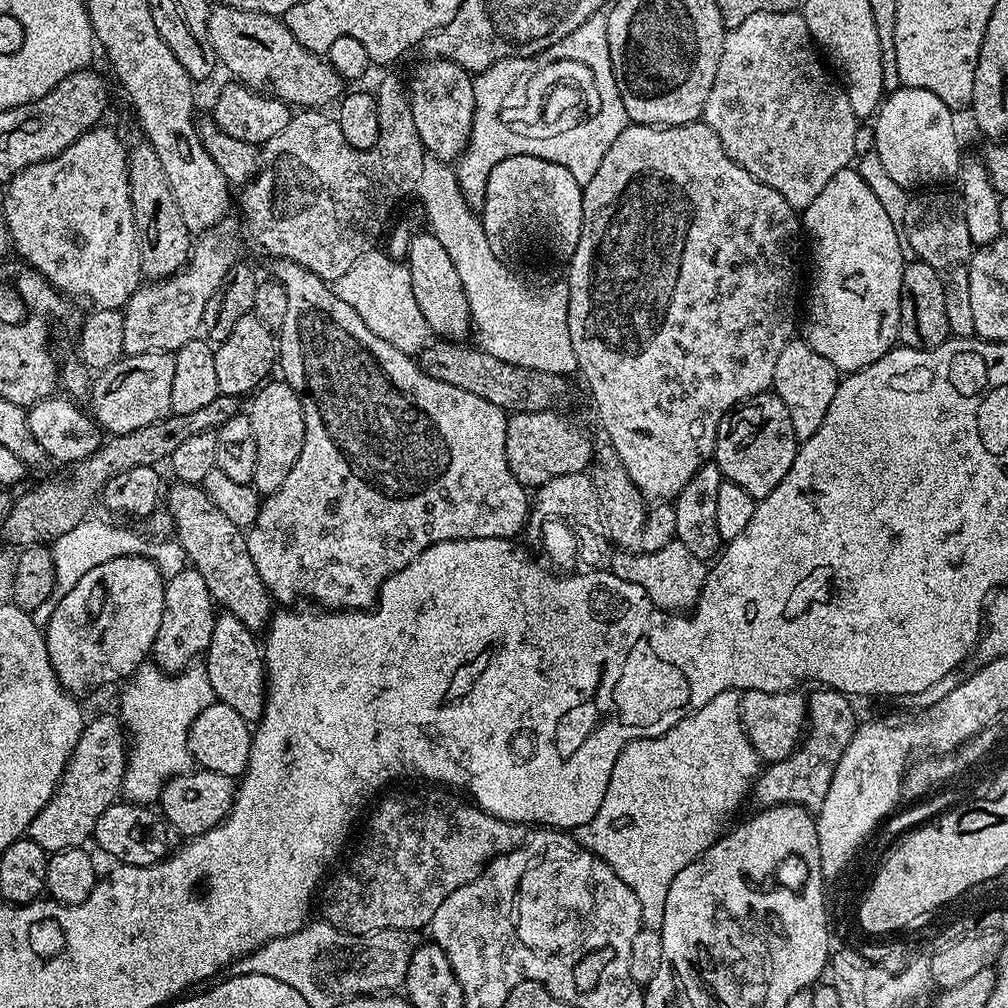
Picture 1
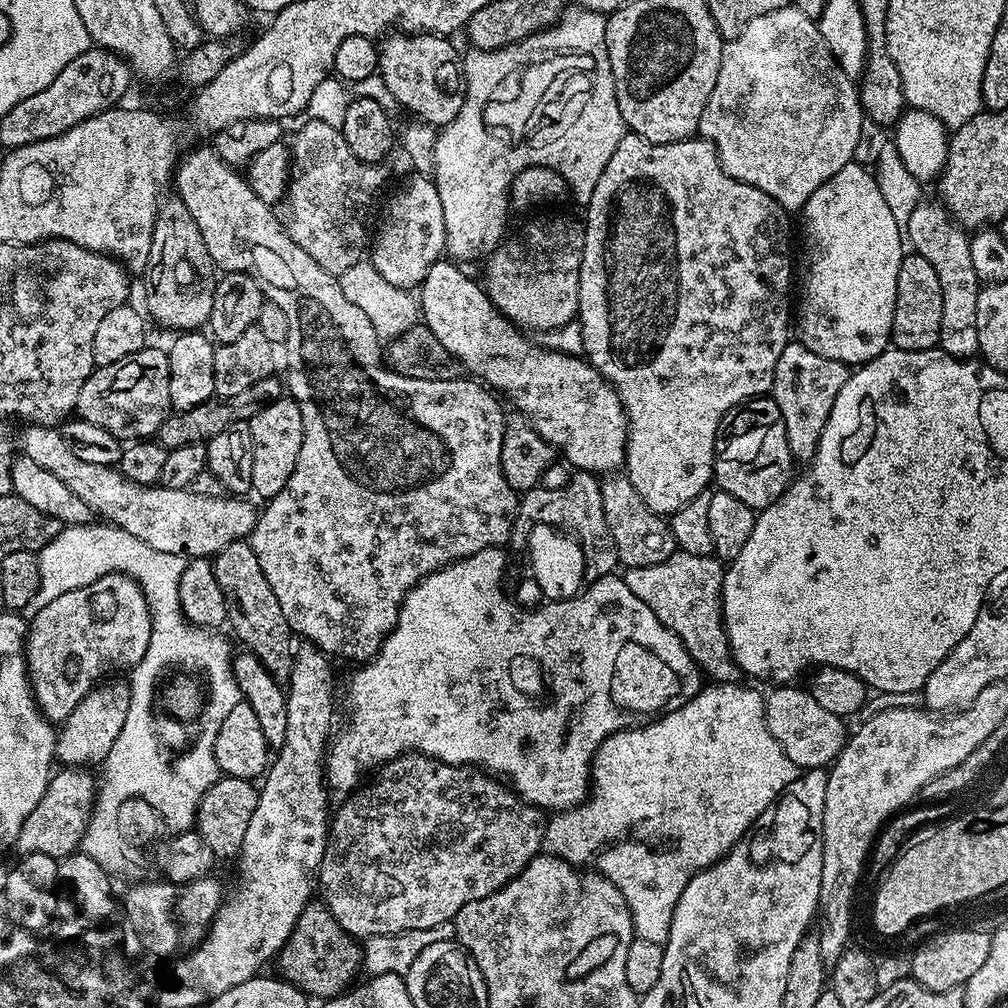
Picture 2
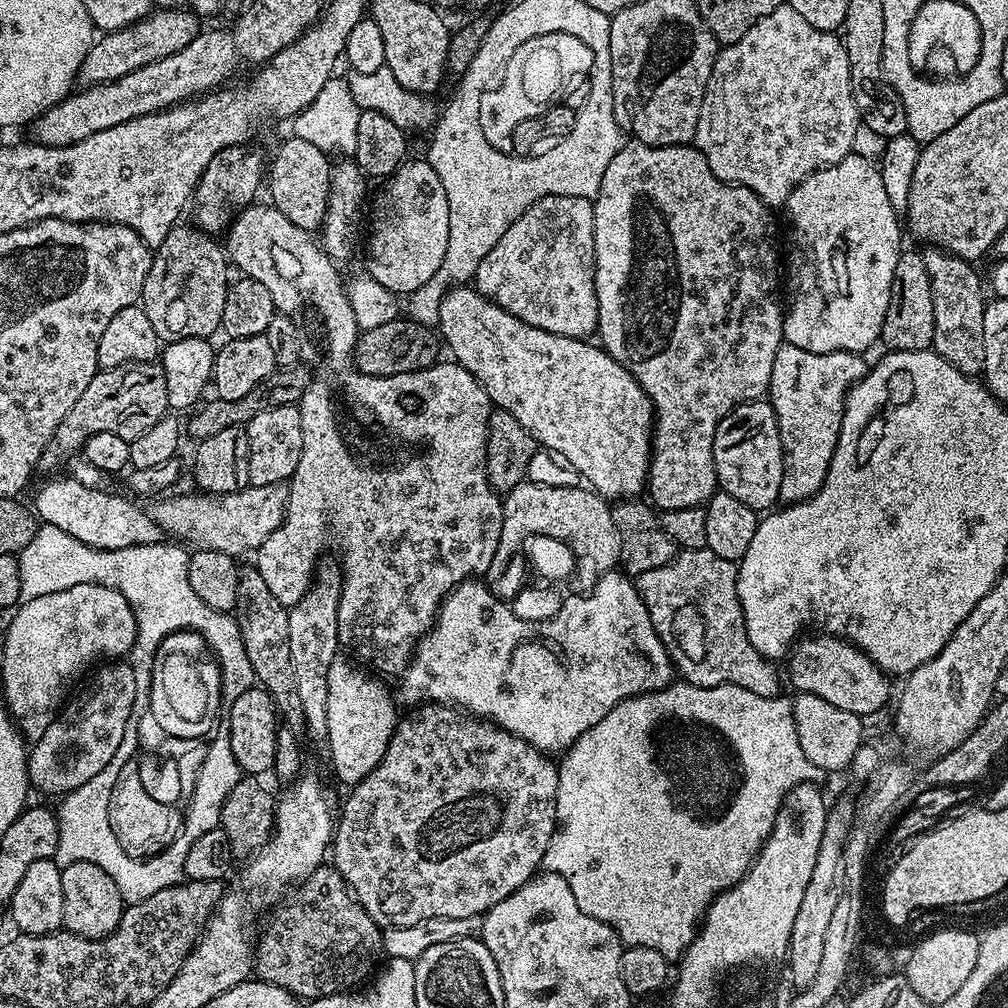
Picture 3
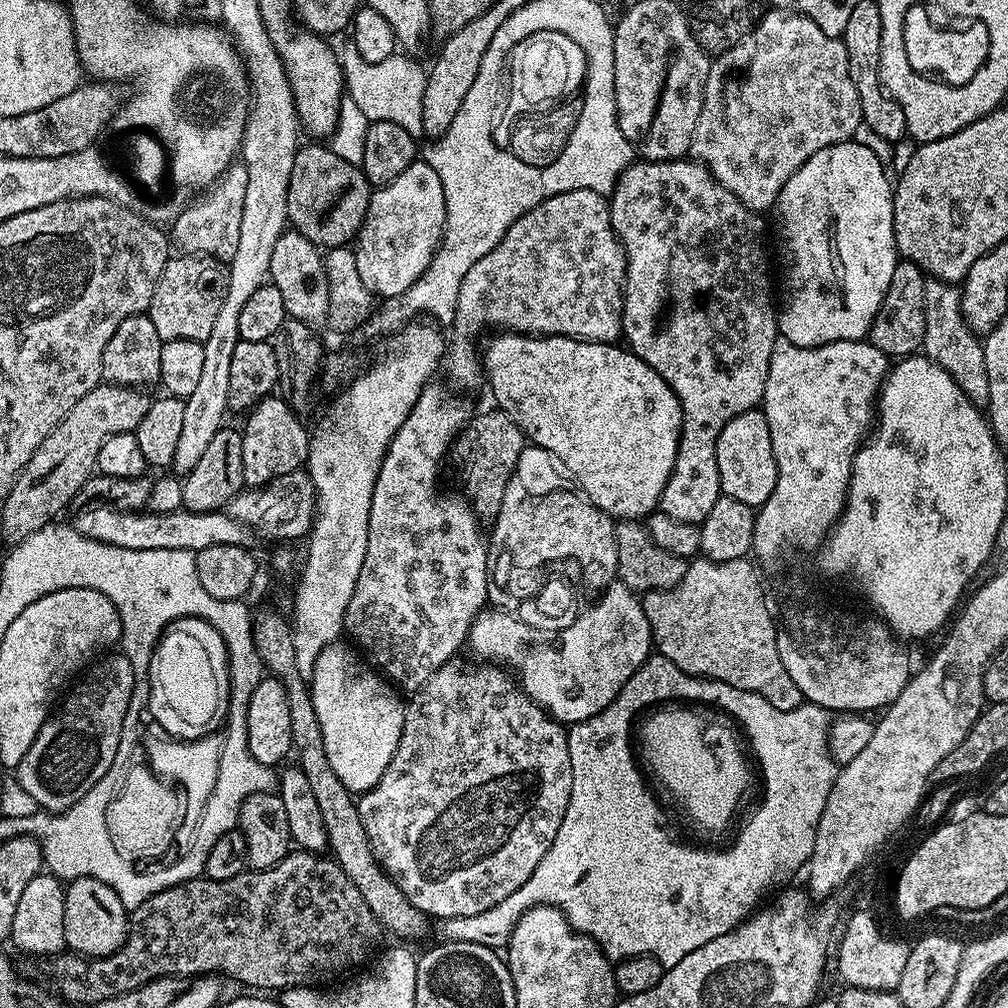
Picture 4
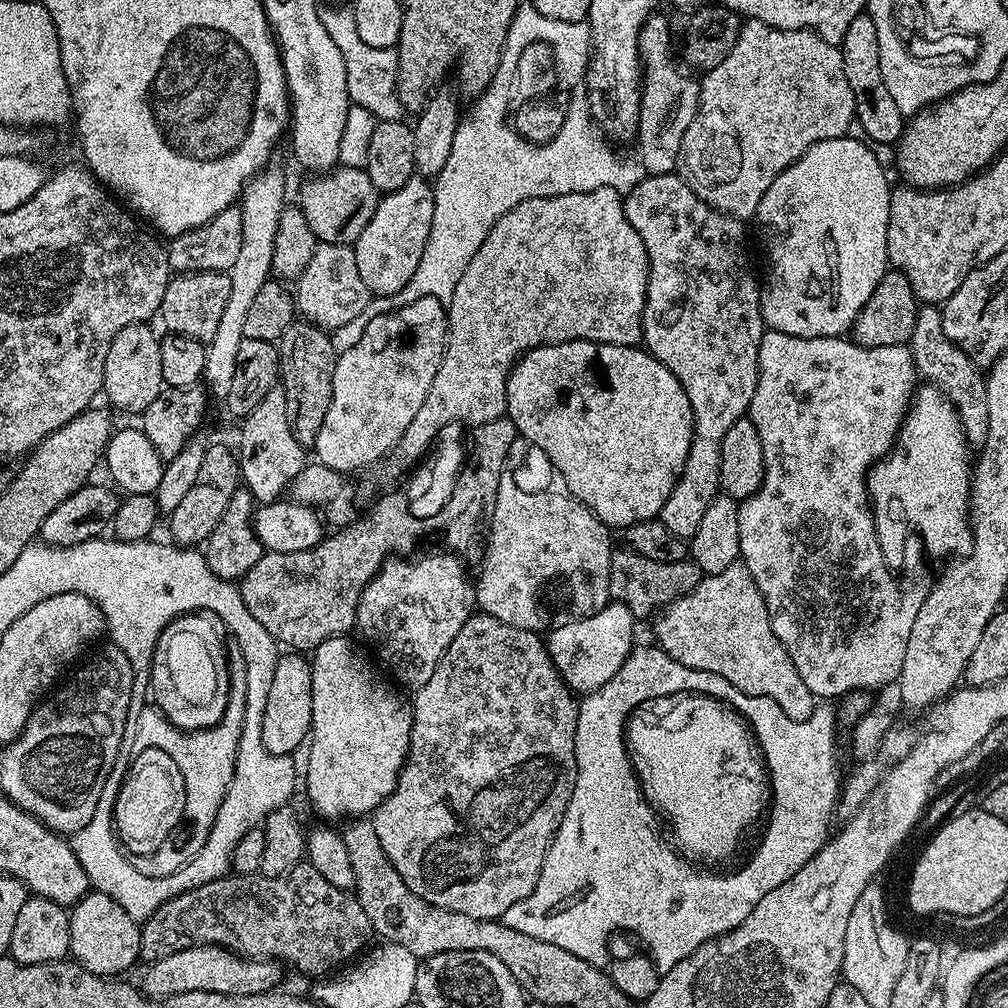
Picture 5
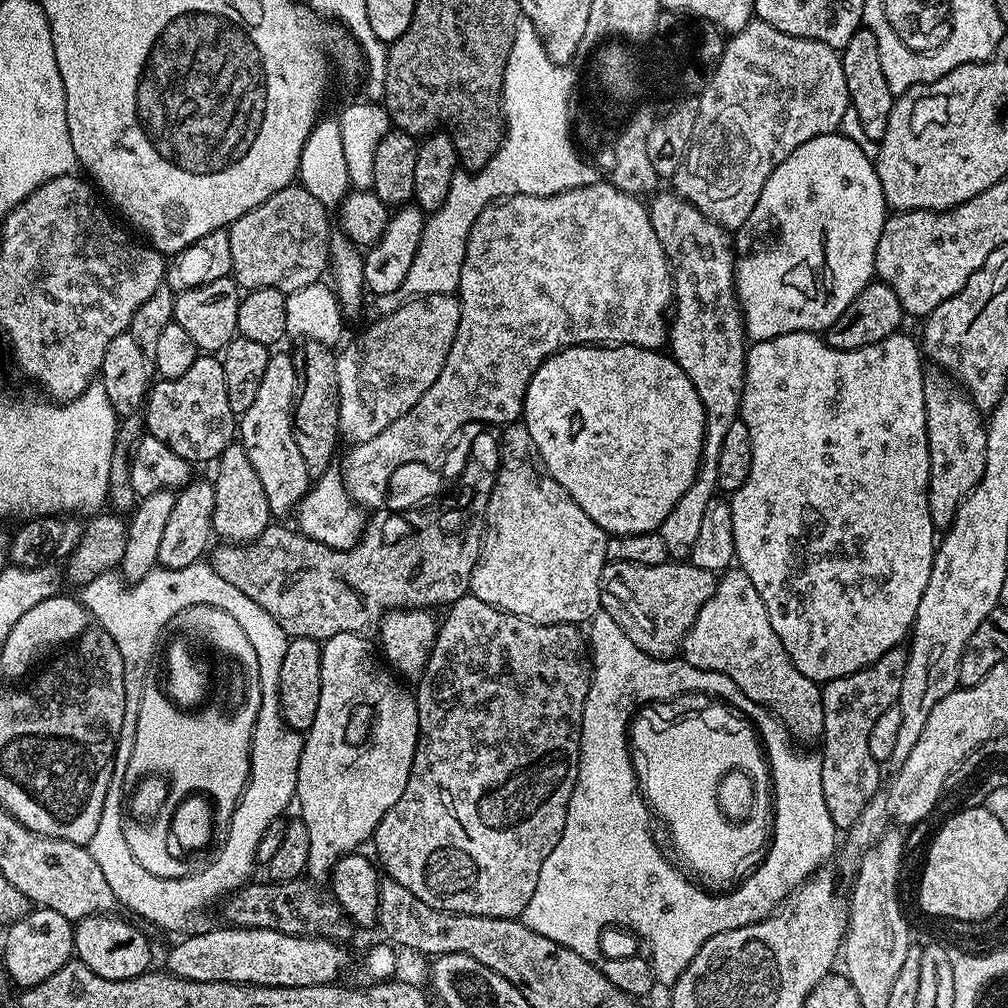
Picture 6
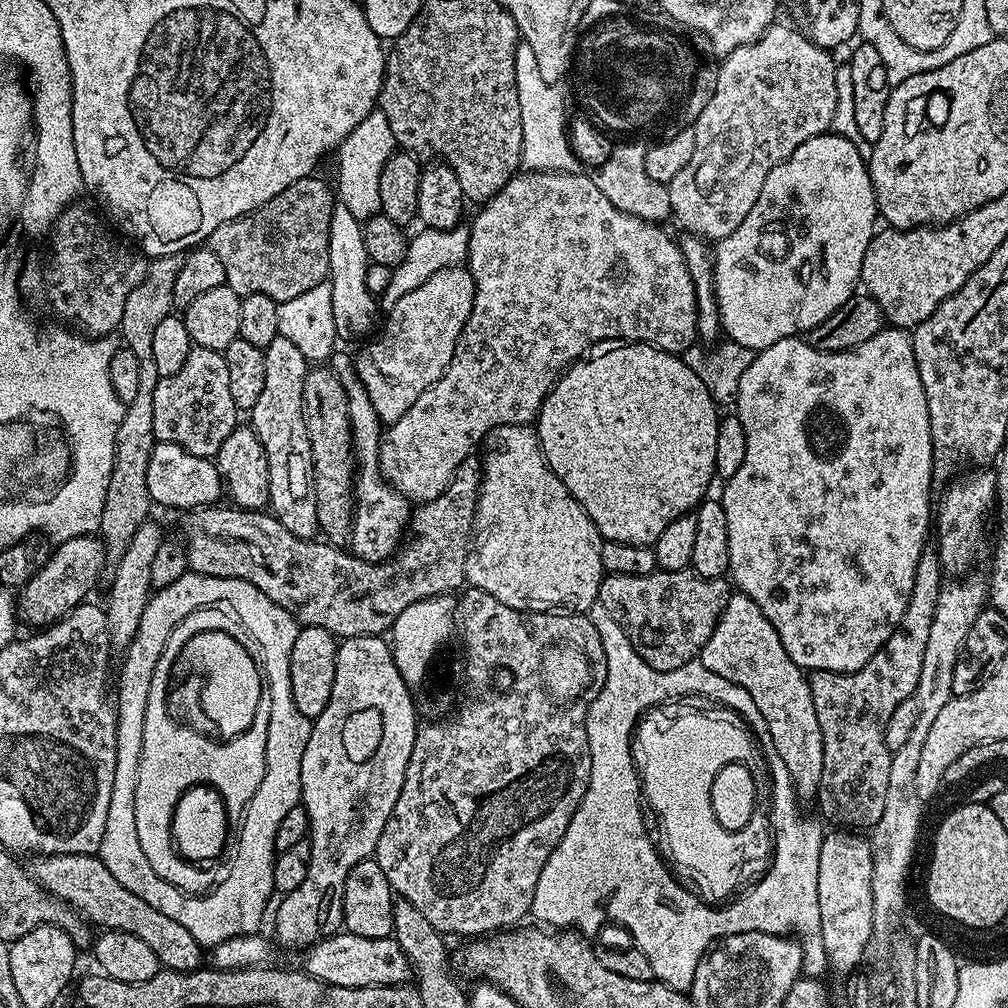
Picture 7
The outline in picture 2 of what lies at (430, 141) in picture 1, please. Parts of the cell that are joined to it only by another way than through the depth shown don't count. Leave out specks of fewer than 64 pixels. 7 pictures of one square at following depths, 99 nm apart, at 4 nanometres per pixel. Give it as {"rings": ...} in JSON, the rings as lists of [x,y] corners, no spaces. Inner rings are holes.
{"rings":[[[396,30],[385,35],[379,45],[378,72],[384,77],[386,90],[390,90],[401,109],[409,108],[415,119],[425,120],[427,124],[443,126],[454,122],[466,98],[466,74],[462,52],[459,52],[452,42],[451,39],[431,32],[405,34]]]}

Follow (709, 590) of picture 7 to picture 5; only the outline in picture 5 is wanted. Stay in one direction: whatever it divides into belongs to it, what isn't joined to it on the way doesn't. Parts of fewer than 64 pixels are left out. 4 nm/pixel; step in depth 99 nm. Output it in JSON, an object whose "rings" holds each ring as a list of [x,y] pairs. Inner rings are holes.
{"rings":[[[621,547],[612,554],[608,595],[615,603],[625,604],[633,617],[652,618],[669,604],[694,590],[701,578],[700,567],[692,563],[691,559],[682,562],[654,562],[651,558],[644,558],[642,554]]]}

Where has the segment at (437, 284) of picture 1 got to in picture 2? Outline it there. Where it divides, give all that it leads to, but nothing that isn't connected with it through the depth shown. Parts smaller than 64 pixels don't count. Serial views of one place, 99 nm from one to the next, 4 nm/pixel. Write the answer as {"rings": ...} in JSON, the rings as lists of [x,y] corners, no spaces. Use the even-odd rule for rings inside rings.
{"rings":[[[438,259],[430,270],[426,270],[426,278],[419,286],[418,312],[424,325],[434,333],[434,338],[438,338],[438,342],[454,354],[465,373],[471,374],[501,397],[509,396],[516,407],[513,409],[526,417],[536,433],[573,464],[573,469],[593,474],[612,474],[623,469],[628,451],[628,417],[611,382],[583,355],[556,352],[543,343],[527,340],[523,336],[525,333],[496,309],[487,291],[477,281],[476,285],[460,268],[463,267],[451,259]]]}

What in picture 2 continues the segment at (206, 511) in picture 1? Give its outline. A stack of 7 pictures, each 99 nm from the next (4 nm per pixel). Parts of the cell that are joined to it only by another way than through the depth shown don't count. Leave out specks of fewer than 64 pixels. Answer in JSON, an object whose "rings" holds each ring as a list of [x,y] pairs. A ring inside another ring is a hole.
{"rings":[[[247,539],[232,540],[222,551],[216,553],[212,560],[214,578],[218,578],[218,586],[226,598],[227,627],[232,627],[231,635],[241,640],[243,647],[253,652],[266,666],[266,670],[275,680],[284,682],[292,672],[294,655],[294,633],[282,615],[282,606],[278,606],[278,598],[274,598],[274,590],[270,590],[270,582],[266,582],[266,574],[262,574],[262,566],[258,566],[258,557],[254,555],[251,543]]]}

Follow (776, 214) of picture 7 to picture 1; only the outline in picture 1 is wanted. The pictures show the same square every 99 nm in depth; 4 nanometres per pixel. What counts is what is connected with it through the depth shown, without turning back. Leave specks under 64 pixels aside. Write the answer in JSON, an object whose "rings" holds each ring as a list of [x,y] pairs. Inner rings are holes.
{"rings":[[[849,166],[838,170],[838,174],[834,174],[834,178],[830,178],[830,182],[826,182],[822,194],[818,194],[818,198],[814,198],[814,202],[810,202],[808,208],[802,212],[802,228],[806,233],[806,240],[812,243],[812,293],[808,296],[808,325],[805,326],[804,332],[802,328],[802,339],[810,346],[810,350],[814,350],[814,354],[822,354],[822,358],[834,362],[834,366],[839,368],[841,373],[857,372],[866,366],[870,366],[874,362],[878,362],[878,358],[882,358],[897,343],[900,335],[900,291],[902,290],[902,274],[904,273],[904,265],[906,257],[900,253],[902,248],[902,236],[896,231],[889,215],[886,214],[885,207],[878,202],[877,195],[857,172],[855,167]]]}

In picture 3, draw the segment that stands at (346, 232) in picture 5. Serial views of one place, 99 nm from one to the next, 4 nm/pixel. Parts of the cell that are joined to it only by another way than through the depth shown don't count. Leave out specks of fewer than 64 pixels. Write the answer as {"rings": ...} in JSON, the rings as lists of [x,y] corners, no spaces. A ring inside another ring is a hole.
{"rings":[[[289,135],[289,140],[280,144],[276,157],[271,157],[270,167],[266,172],[266,192],[272,195],[271,207],[278,209],[294,226],[315,233],[324,223],[324,215],[328,209],[328,195],[332,185],[332,169],[334,167],[329,153],[324,152],[306,138]]]}

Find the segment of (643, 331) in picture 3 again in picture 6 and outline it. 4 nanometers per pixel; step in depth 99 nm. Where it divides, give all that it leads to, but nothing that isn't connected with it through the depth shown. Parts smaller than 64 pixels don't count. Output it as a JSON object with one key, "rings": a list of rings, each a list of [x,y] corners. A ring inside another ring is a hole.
{"rings":[[[657,191],[651,200],[652,204],[647,205],[650,226],[654,226],[654,234],[658,234],[658,242],[662,244],[672,271],[674,299],[668,326],[670,355],[682,370],[686,370],[686,378],[694,382],[694,390],[698,390],[698,398],[702,398],[704,411],[700,469],[690,482],[690,490],[678,498],[678,506],[666,514],[666,522],[662,522],[658,529],[662,542],[666,542],[669,557],[684,562],[694,550],[706,506],[710,506],[718,494],[716,471],[722,438],[740,414],[746,333],[744,315],[736,300],[736,250],[729,229],[706,218],[706,214],[699,212],[689,200],[676,195],[675,191]]]}

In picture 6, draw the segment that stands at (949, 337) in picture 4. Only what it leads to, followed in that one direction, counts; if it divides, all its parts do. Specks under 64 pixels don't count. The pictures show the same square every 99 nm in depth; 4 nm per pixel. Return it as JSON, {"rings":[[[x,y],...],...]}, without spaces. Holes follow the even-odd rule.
{"rings":[[[932,366],[924,374],[924,401],[930,450],[928,505],[932,525],[946,530],[954,522],[956,511],[986,470],[986,416],[967,391],[947,372]]]}

